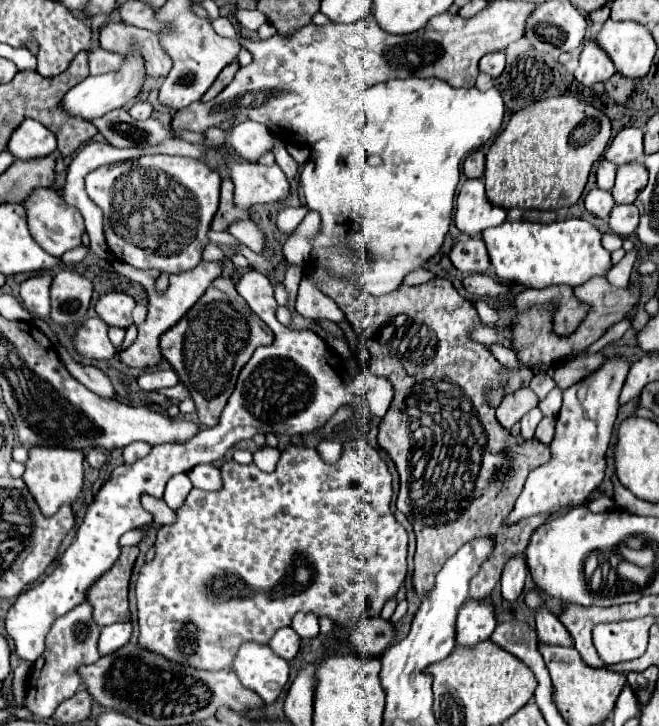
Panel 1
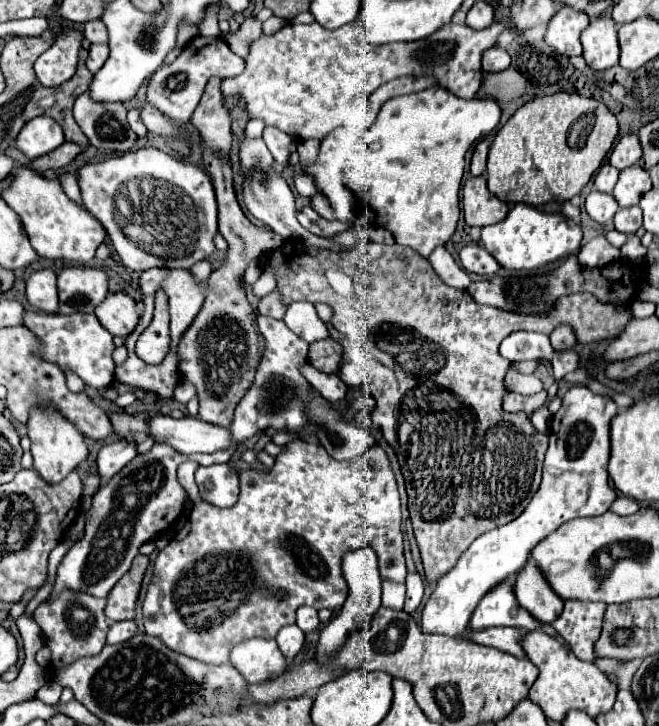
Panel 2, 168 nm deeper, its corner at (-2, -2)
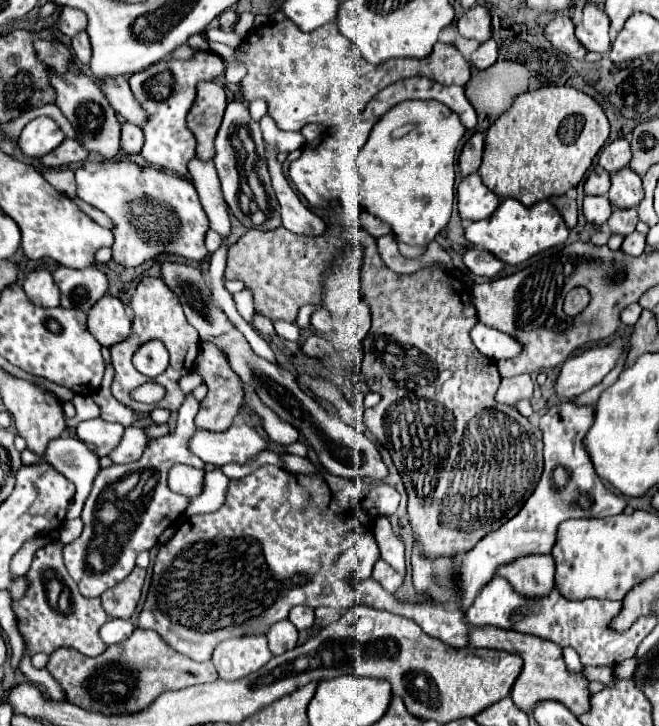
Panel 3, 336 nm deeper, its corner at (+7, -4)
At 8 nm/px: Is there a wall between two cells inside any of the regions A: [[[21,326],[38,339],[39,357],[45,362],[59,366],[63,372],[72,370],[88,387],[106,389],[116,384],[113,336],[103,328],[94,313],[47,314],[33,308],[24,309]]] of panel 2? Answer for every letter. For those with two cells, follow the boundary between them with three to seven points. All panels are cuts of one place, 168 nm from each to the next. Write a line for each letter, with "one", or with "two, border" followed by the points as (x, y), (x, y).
A: one

